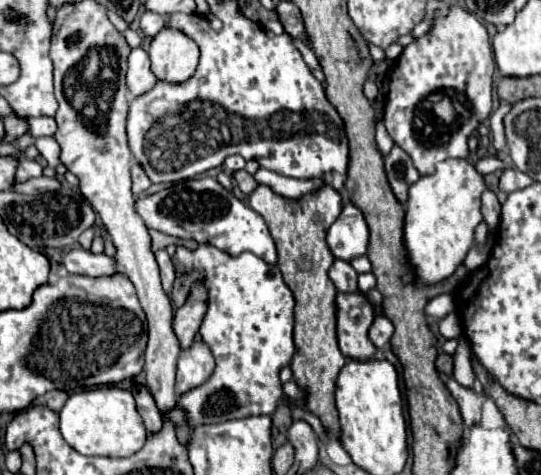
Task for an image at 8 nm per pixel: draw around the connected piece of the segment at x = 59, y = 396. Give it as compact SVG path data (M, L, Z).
M48 391L48 393L44 395L44 399L46 399L46 407L58 413L58 411L64 407L68 395L66 395L64 391Z

